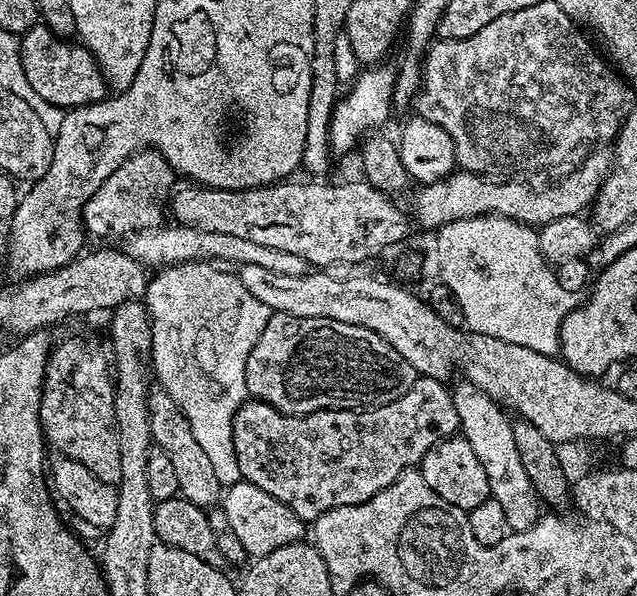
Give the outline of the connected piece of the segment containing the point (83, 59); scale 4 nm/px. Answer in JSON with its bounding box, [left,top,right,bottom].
[20,22,107,110]

